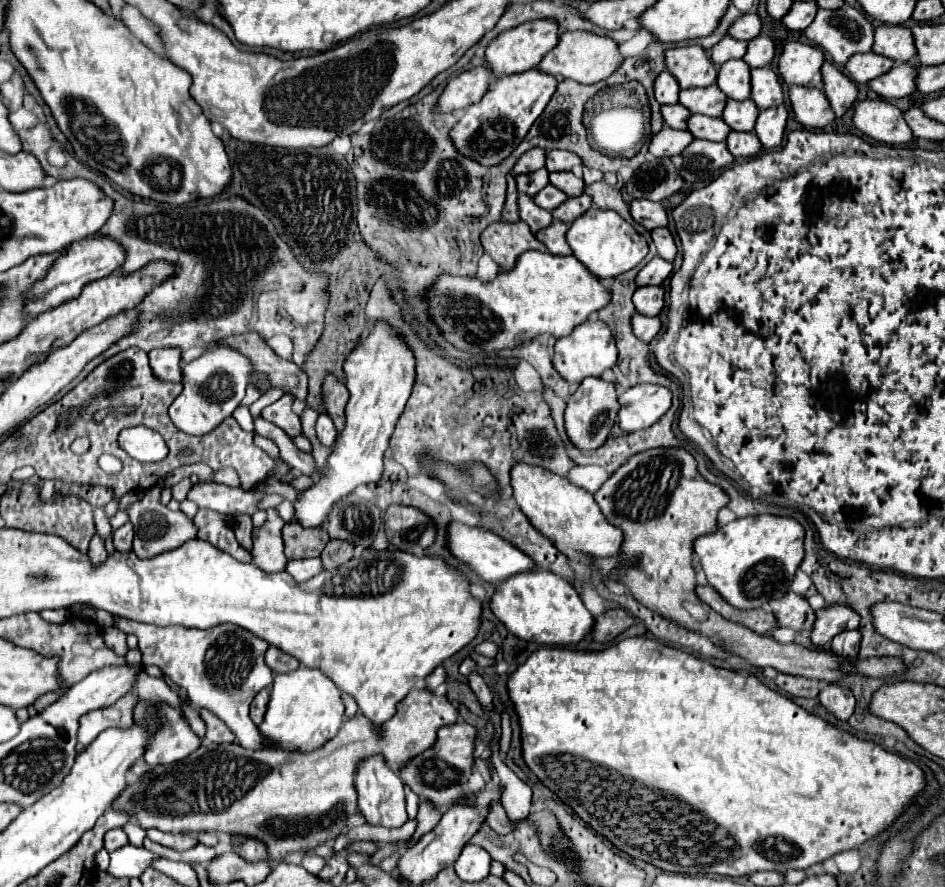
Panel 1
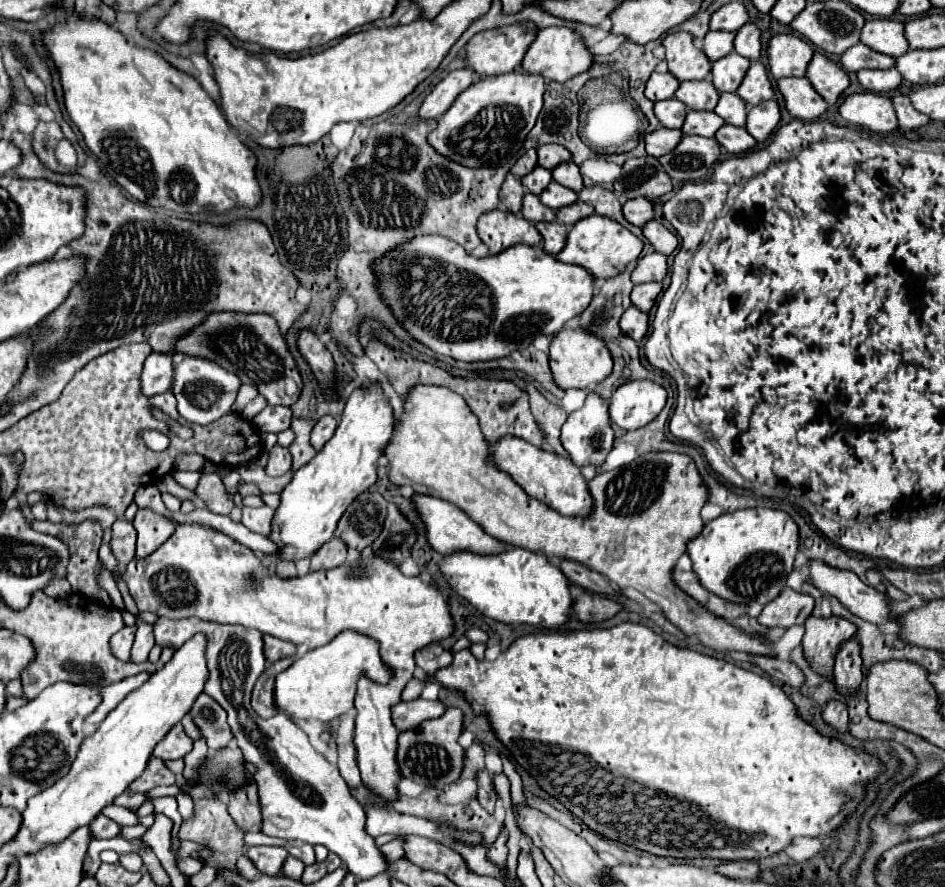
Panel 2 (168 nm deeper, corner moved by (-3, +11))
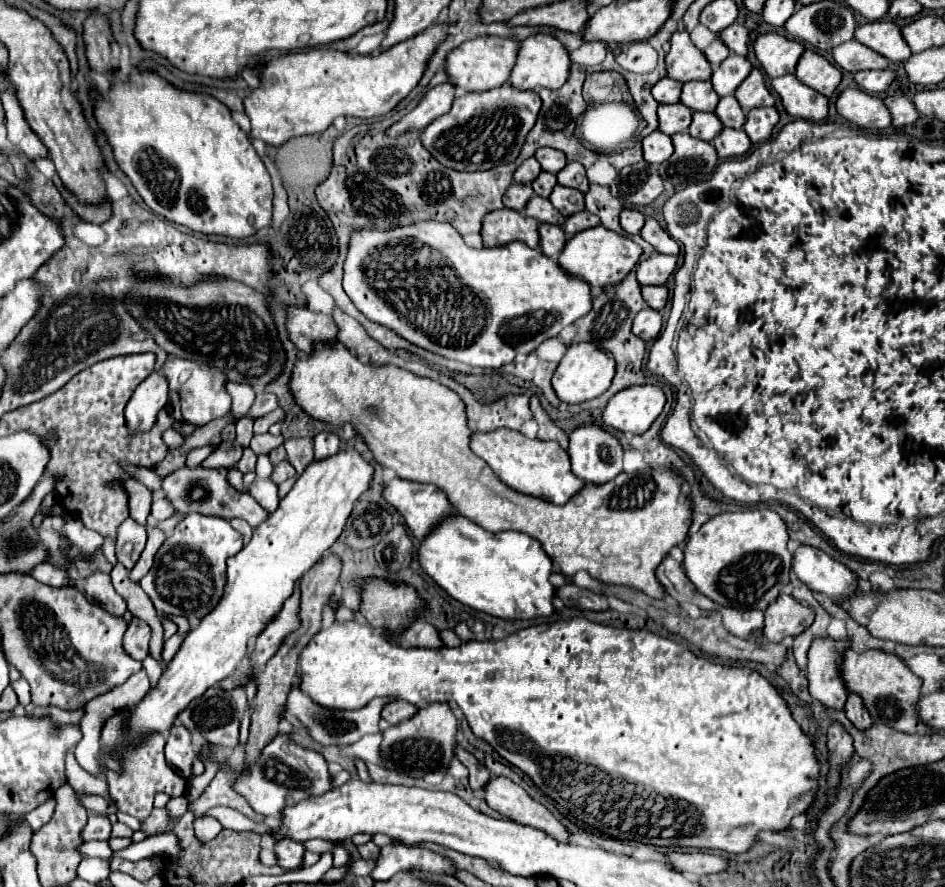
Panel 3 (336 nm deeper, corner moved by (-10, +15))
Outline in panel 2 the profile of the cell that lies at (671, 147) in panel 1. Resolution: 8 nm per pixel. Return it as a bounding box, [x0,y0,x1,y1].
[645,126,683,156]

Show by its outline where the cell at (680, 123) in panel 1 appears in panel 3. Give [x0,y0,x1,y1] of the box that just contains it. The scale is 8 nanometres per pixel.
[658,102,692,136]

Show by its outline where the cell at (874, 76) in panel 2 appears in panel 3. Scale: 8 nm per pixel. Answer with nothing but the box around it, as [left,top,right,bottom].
[854,70,894,92]

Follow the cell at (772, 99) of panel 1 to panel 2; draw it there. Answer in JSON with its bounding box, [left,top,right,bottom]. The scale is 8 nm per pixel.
[737,62,775,106]

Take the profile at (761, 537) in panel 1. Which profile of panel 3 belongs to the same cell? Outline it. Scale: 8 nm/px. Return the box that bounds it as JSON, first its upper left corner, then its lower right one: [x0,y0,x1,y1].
[684,510,792,610]

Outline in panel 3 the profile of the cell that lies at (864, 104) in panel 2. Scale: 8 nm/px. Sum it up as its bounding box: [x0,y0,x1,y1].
[836,88,890,128]

